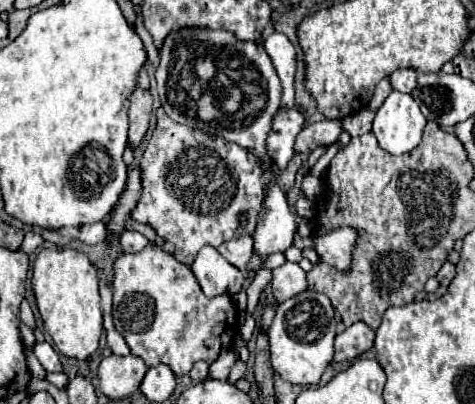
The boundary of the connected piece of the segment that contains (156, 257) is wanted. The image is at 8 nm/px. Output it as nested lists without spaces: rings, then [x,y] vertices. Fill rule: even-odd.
[[[149,244],[137,254],[121,254],[113,264],[113,324],[115,330],[125,338],[133,356],[145,360],[145,364],[157,366],[167,364],[177,376],[189,374],[193,362],[205,360],[213,362],[223,348],[231,348],[237,332],[237,308],[229,294],[207,298],[195,280],[191,268],[181,264],[173,254],[167,254],[157,244]]]

